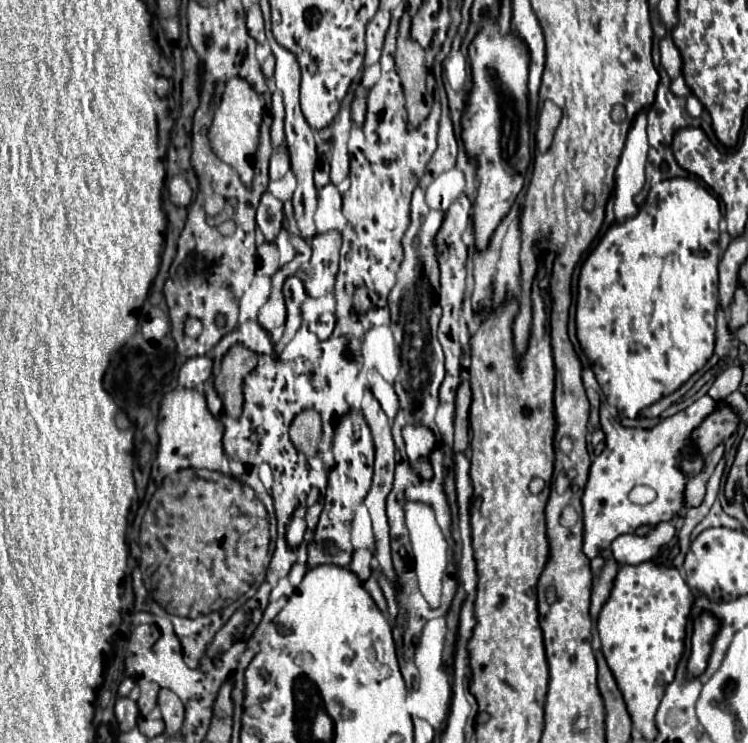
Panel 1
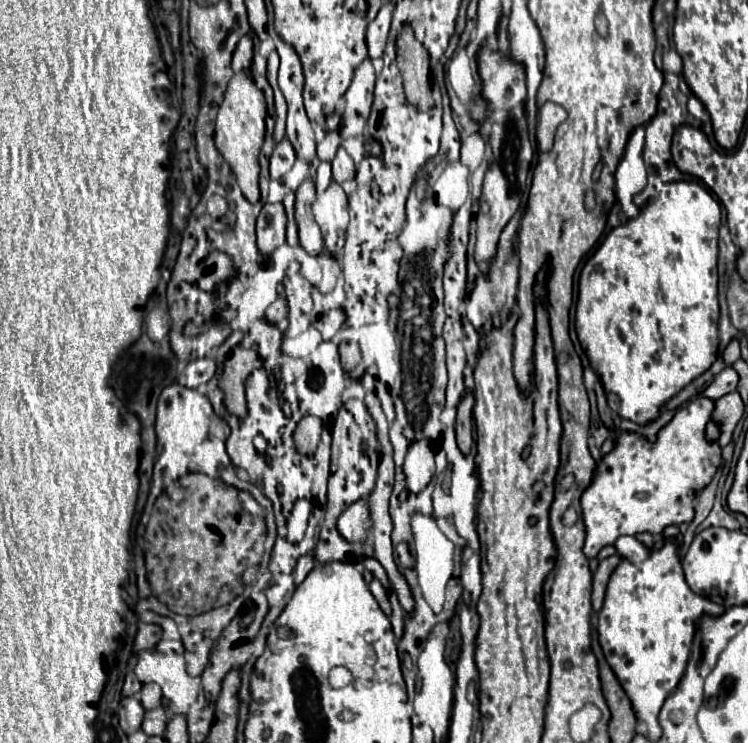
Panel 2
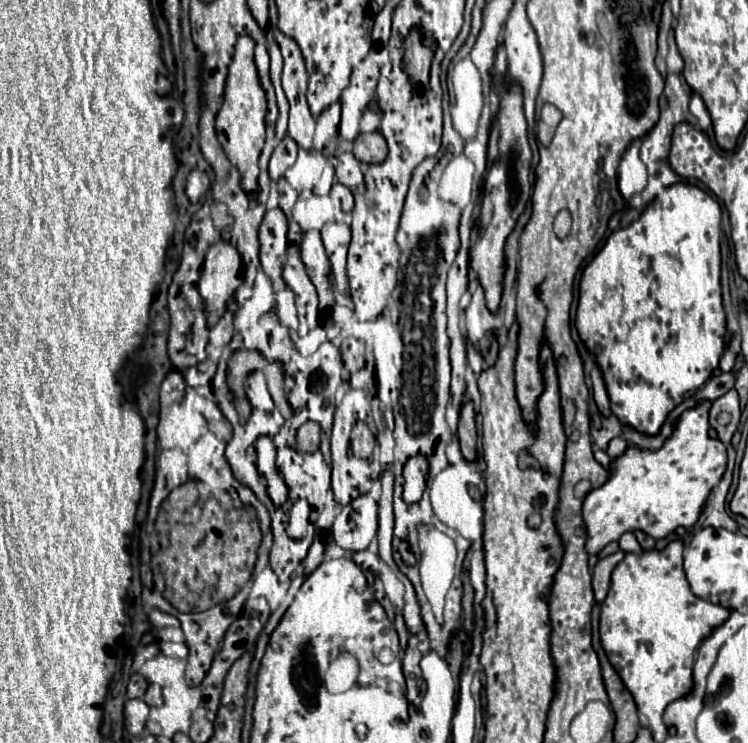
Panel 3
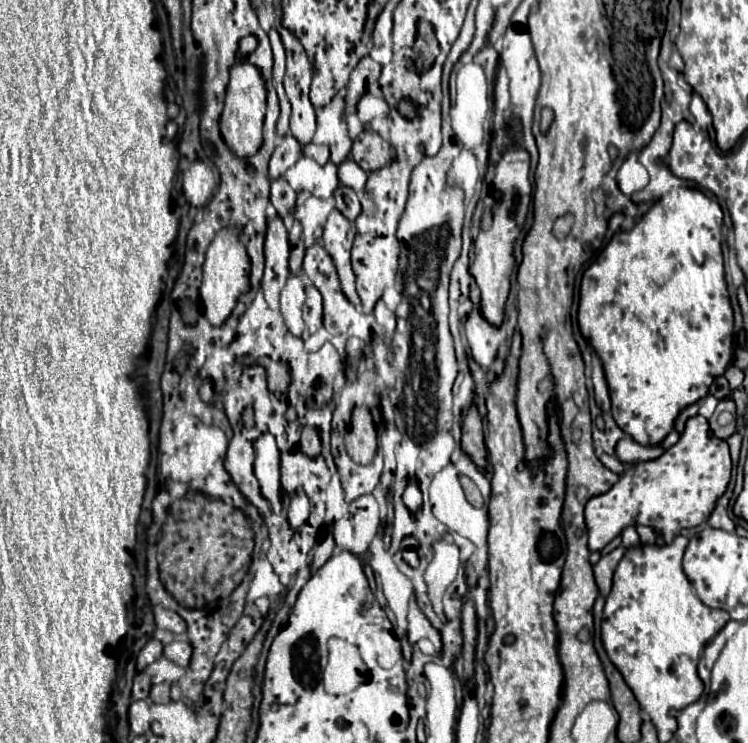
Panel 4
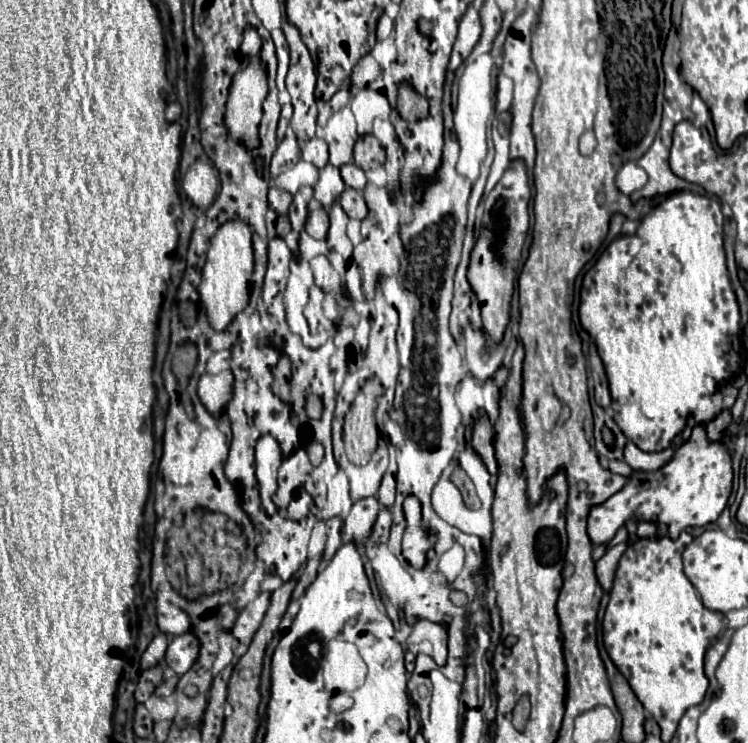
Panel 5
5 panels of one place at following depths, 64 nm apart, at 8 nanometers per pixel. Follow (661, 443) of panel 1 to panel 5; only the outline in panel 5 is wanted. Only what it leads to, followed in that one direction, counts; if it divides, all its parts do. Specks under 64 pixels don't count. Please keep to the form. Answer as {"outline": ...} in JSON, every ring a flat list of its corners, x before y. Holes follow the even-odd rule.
{"outline":[[698,424,692,428,690,438,674,450,674,456,658,470,640,472,634,470,622,490,612,494,602,504,590,508,588,514,588,536,592,546,608,544,620,526,628,520,636,522,660,522,668,526,668,538,676,536,688,526,706,526,716,522,724,510,732,492,732,460,728,444,710,442,706,426]]}

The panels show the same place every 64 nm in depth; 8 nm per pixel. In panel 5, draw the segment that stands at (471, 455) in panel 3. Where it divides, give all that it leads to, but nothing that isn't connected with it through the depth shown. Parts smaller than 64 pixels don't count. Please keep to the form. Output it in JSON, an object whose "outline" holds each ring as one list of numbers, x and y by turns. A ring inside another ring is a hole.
{"outline":[[478,410,478,418,472,426,472,450,480,456,480,460,484,462,484,466,488,468,490,474,496,474,498,472,498,464,496,464,496,458,494,458,494,428,492,424,488,422,488,416,484,410]]}

